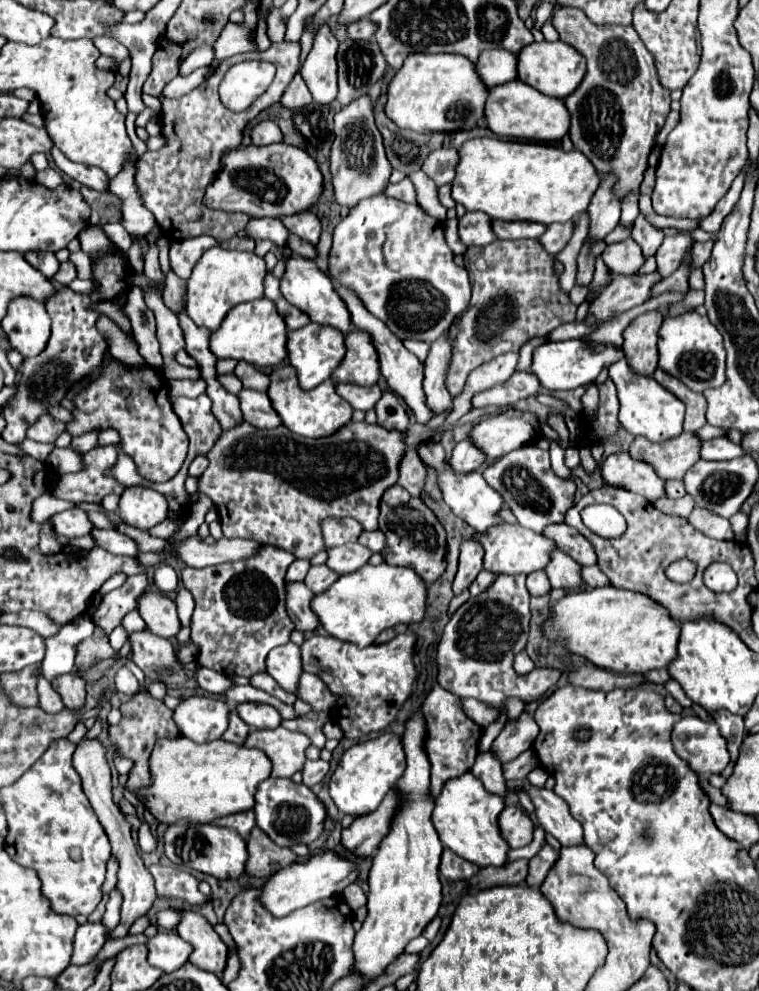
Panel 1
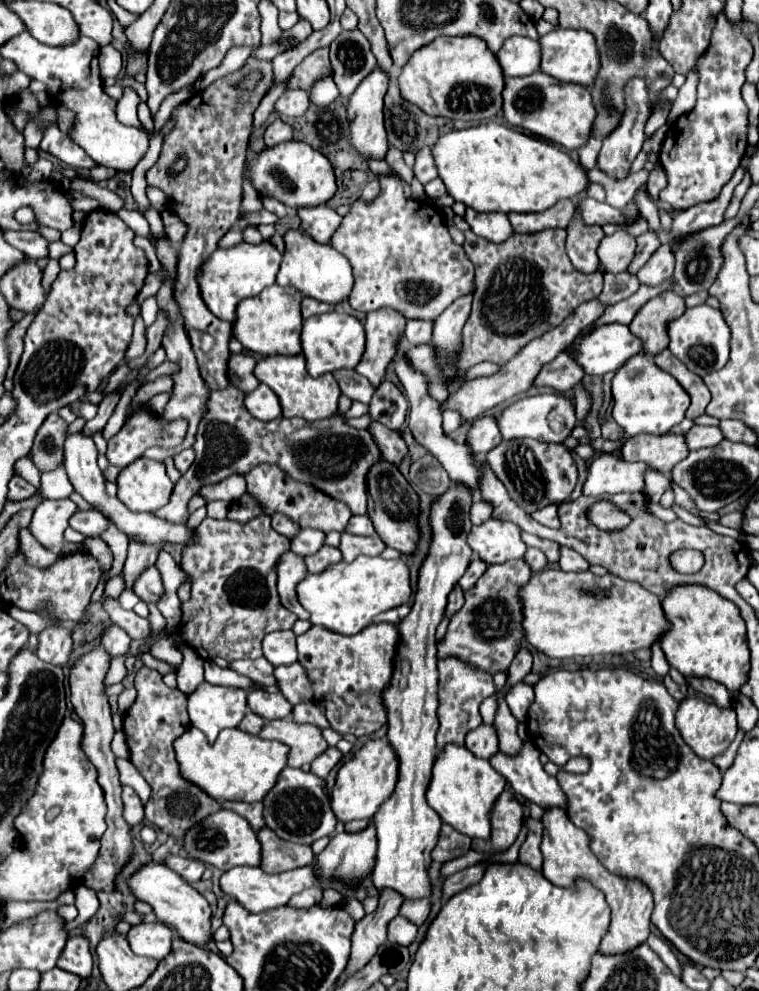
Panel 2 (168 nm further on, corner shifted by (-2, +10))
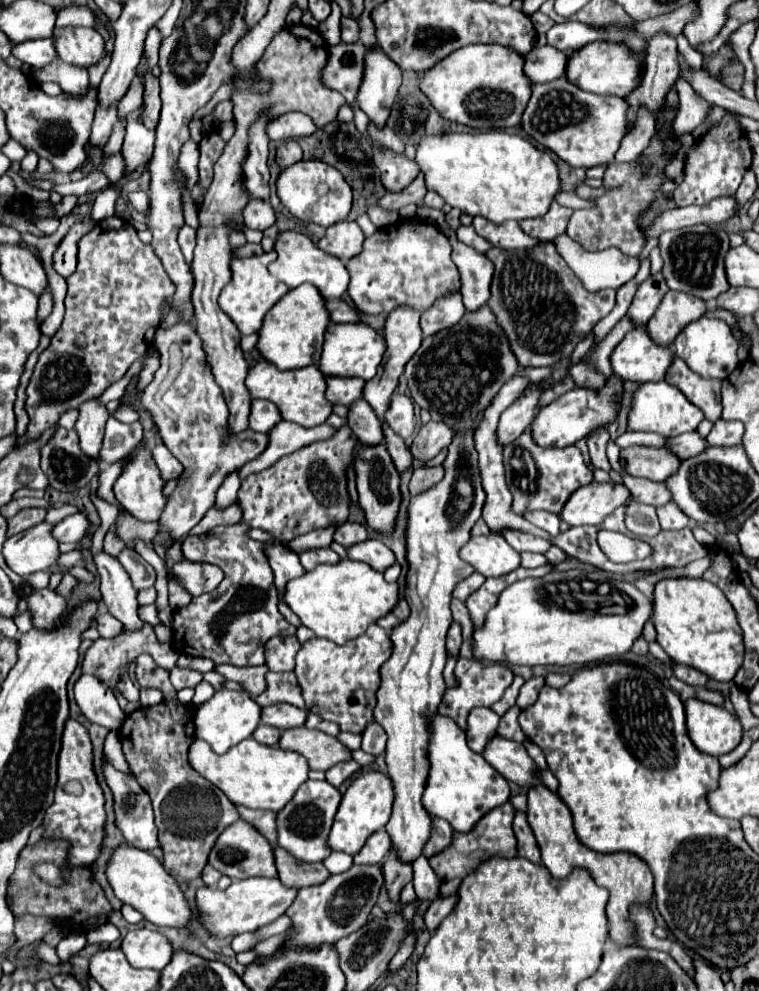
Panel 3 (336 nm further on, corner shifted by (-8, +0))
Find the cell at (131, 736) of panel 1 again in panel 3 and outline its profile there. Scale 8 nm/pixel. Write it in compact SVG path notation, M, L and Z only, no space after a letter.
M141 654L135 662L135 674L141 686L159 688L165 694L165 700L157 706L139 708L127 714L119 728L119 740L129 768L137 774L139 784L153 802L159 842L165 852L165 870L177 880L177 884L191 882L207 864L209 850L217 836L229 824L239 820L239 814L235 804L217 786L197 774L187 760L187 750L195 740L195 726L187 704L177 700L177 690L169 682L169 670L157 666L149 654Z

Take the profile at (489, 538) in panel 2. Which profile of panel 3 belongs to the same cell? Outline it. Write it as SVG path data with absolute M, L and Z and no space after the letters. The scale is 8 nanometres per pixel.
M493 532L471 538L459 550L459 556L483 576L503 576L519 566L519 552Z

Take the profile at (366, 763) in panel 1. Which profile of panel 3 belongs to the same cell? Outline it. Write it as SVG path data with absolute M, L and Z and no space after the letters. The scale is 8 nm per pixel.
M365 770L351 782L347 792L343 794L343 800L339 804L335 822L327 838L327 846L331 846L333 852L345 852L345 854L355 856L363 848L367 838L389 822L391 806L393 806L393 784L389 776L385 772Z

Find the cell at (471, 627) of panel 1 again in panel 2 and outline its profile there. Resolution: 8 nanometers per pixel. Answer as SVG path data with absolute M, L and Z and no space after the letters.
M521 558L489 566L479 582L465 592L463 608L451 618L447 634L437 644L437 658L455 656L491 676L497 672L507 674L523 638L523 604L519 600L519 588L523 588L529 578L531 570Z

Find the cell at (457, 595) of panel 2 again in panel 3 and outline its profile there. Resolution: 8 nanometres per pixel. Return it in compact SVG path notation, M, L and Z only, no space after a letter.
M457 622L451 624L449 632L447 632L447 654L449 656L459 656L459 648L461 648L461 626Z

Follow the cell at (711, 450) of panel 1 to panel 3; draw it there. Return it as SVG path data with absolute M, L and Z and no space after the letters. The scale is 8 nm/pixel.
M687 432L687 434L681 434L677 438L667 438L665 446L673 454L677 454L679 460L687 460L687 458L703 452L705 446L707 446L707 442L697 432Z

